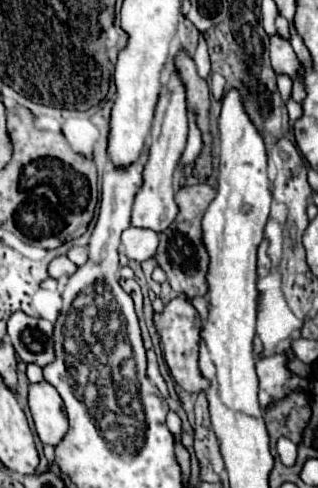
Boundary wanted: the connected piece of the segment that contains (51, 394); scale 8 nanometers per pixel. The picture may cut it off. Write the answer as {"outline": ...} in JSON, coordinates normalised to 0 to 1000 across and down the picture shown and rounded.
{"outline":[[[148,783],[97,787],[91,836],[97,836],[110,881],[129,906],[179,914],[211,889],[217,865],[198,844],[198,820],[186,820],[186,807],[173,803],[173,795],[160,795],[160,787]]]}

